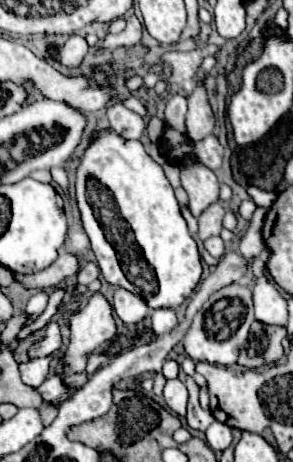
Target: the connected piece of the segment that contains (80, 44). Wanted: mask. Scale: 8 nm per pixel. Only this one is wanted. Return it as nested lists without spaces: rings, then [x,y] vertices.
[[[70,36],[66,40],[66,44],[58,50],[58,62],[62,66],[66,66],[68,70],[74,70],[82,64],[84,56],[88,52],[88,44],[82,36]]]

